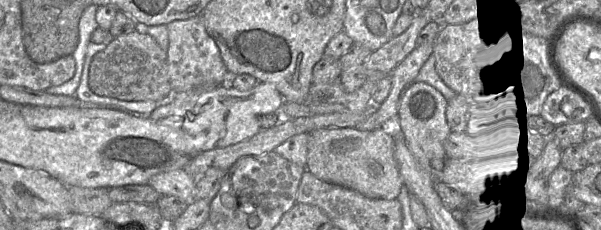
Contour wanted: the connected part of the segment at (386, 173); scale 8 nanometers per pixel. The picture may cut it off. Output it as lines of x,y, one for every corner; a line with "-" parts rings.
357,127
323,128
309,133
306,170
316,178
354,190
372,199
397,199
404,186
394,158
394,141
384,128
364,131

